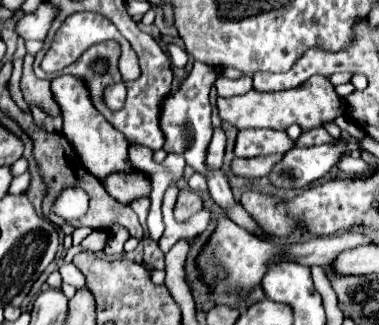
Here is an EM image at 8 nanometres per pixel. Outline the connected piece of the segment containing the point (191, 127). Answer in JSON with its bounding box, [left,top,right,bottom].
[160,62,216,172]

